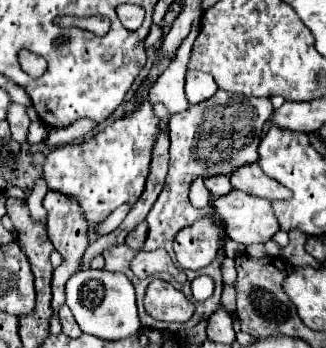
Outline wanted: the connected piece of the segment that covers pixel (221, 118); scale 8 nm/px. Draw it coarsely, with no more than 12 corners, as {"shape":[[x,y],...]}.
{"shape":[[225,90],[173,114],[171,160],[143,252],[165,248],[210,207],[193,178],[257,162],[269,98]]}

